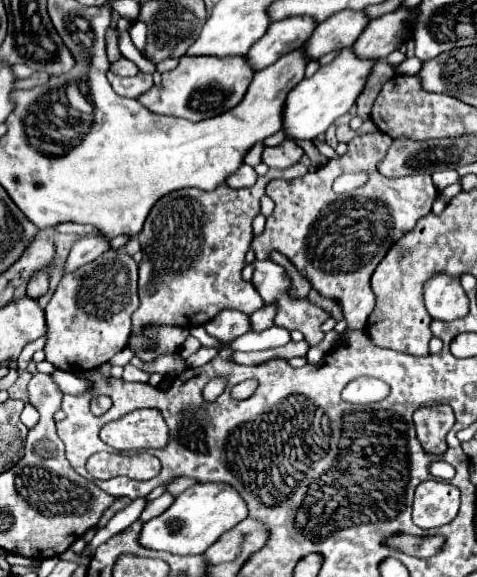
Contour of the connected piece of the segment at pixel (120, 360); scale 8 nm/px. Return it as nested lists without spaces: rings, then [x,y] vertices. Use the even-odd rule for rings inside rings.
[[[124,348],[122,351],[118,352],[114,357],[109,361],[112,366],[121,366],[124,367],[135,356],[135,354],[128,348]]]

